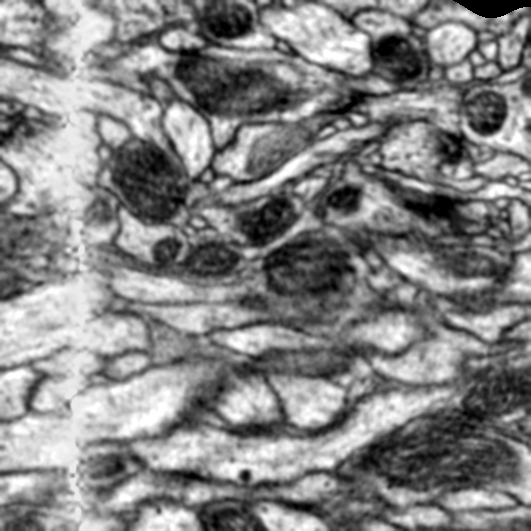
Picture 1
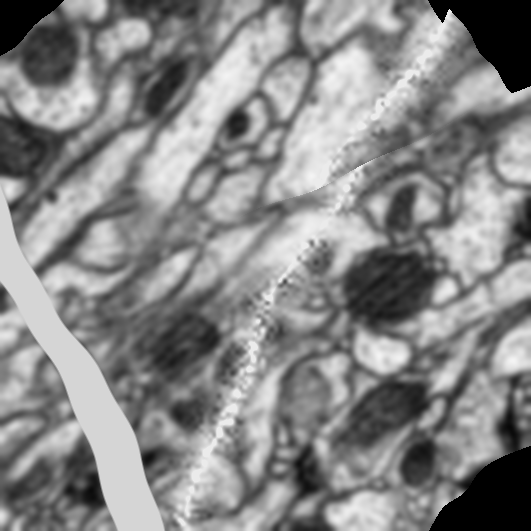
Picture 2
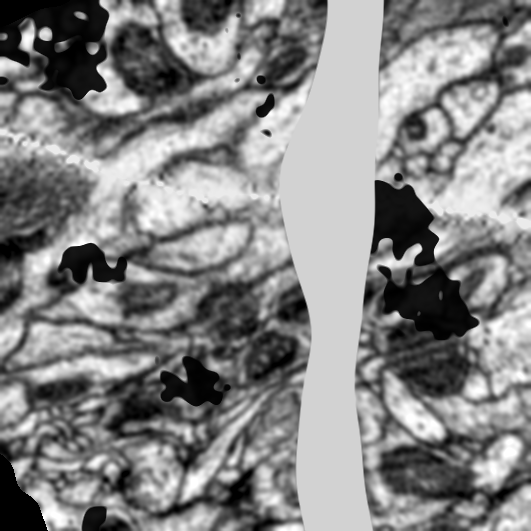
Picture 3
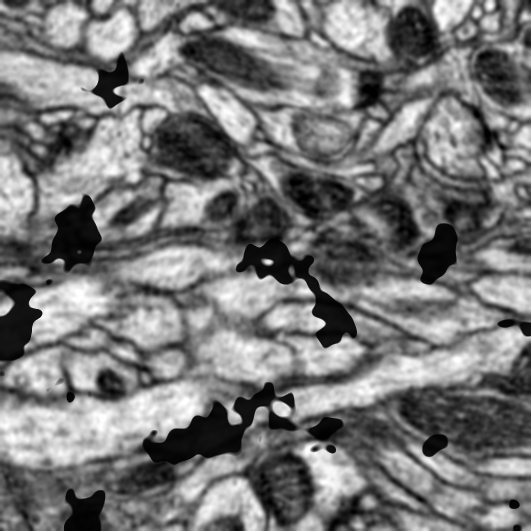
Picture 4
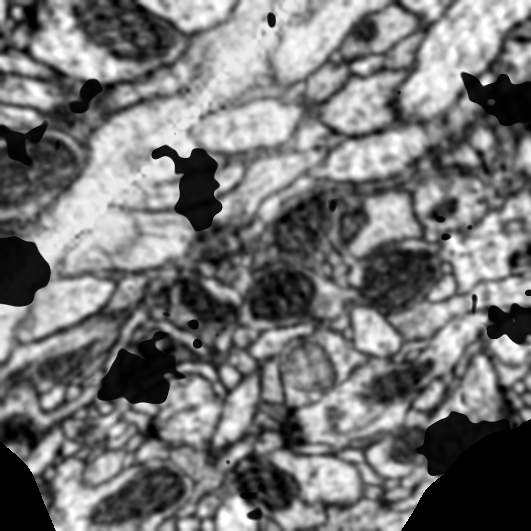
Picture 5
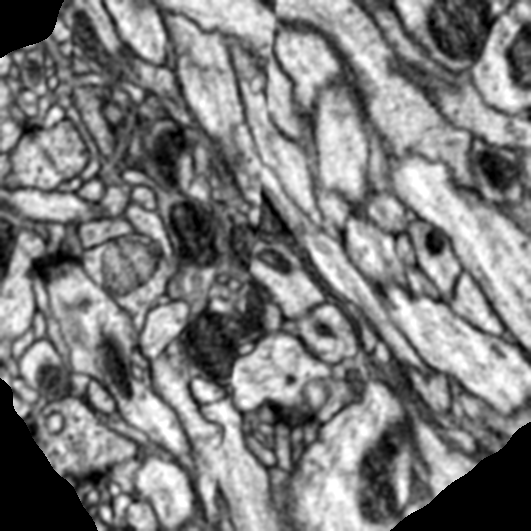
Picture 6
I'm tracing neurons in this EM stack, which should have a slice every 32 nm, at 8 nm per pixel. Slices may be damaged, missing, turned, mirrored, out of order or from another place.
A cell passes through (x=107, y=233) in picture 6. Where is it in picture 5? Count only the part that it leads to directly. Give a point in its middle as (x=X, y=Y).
(x=273, y=393)

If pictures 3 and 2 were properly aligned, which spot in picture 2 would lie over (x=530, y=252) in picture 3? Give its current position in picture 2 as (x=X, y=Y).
(x=446, y=157)

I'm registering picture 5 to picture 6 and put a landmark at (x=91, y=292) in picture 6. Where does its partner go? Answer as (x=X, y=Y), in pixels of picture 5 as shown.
(x=328, y=404)

